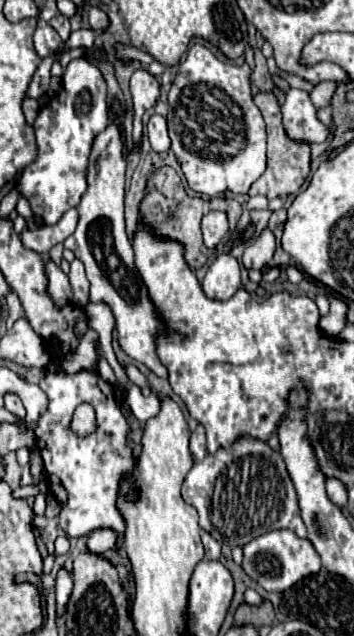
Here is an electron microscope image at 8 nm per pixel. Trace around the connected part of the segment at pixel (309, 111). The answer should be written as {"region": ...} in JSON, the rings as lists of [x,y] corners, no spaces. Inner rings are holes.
{"region":[[[289,89],[281,113],[283,113],[283,127],[291,141],[323,143],[327,139],[329,129],[317,119],[317,109],[313,107],[307,91]]]}

